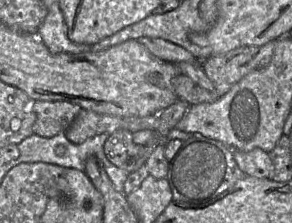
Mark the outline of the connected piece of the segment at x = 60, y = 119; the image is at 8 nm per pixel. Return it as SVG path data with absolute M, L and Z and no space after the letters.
M32 101L31 108L36 114L33 134L46 138L65 133L82 110L66 101Z

